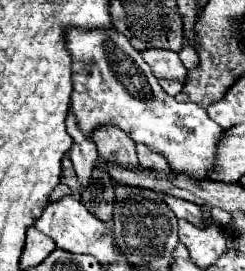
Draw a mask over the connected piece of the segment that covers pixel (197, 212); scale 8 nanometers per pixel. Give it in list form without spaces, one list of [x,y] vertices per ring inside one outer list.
[[[165,196],[163,198],[165,204],[175,212],[175,216],[179,220],[187,220],[199,228],[205,226],[205,218],[203,218],[203,210],[193,204],[193,202],[187,202],[187,200],[181,200],[181,198],[175,198],[175,196]]]

